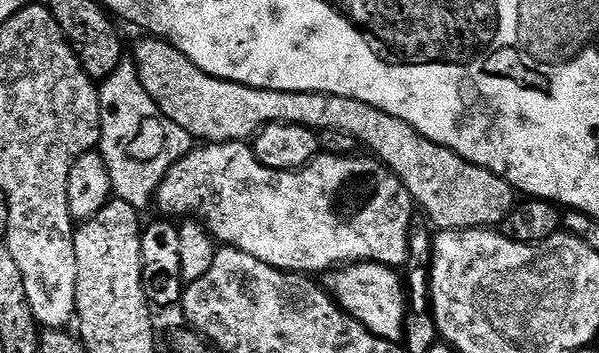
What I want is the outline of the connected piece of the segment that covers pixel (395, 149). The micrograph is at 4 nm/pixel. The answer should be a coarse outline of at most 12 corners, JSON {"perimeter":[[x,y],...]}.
{"perimeter":[[144,37],[136,72],[193,140],[271,123],[350,133],[440,231],[503,224],[517,192],[350,97],[215,79]]}

